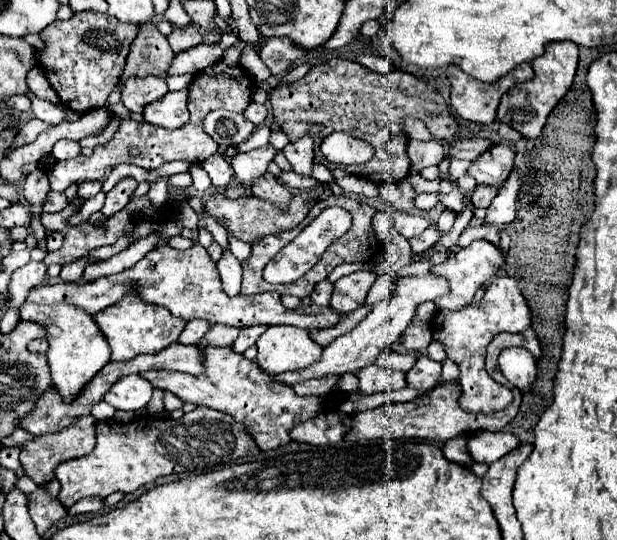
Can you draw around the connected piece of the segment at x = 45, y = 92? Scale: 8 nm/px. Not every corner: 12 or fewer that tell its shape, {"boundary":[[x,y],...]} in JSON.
{"boundary":[[39,66],[29,70],[27,86],[39,98],[59,102]]}

